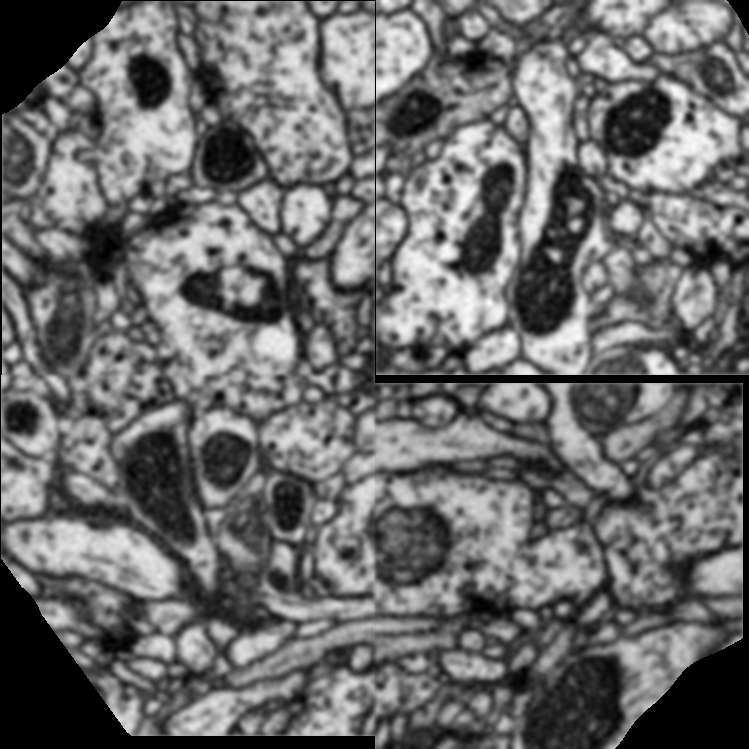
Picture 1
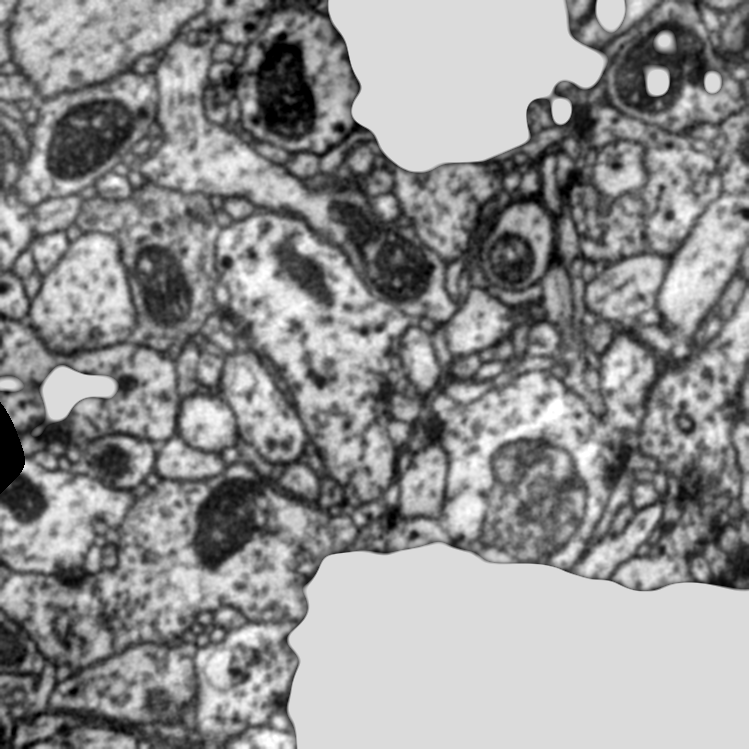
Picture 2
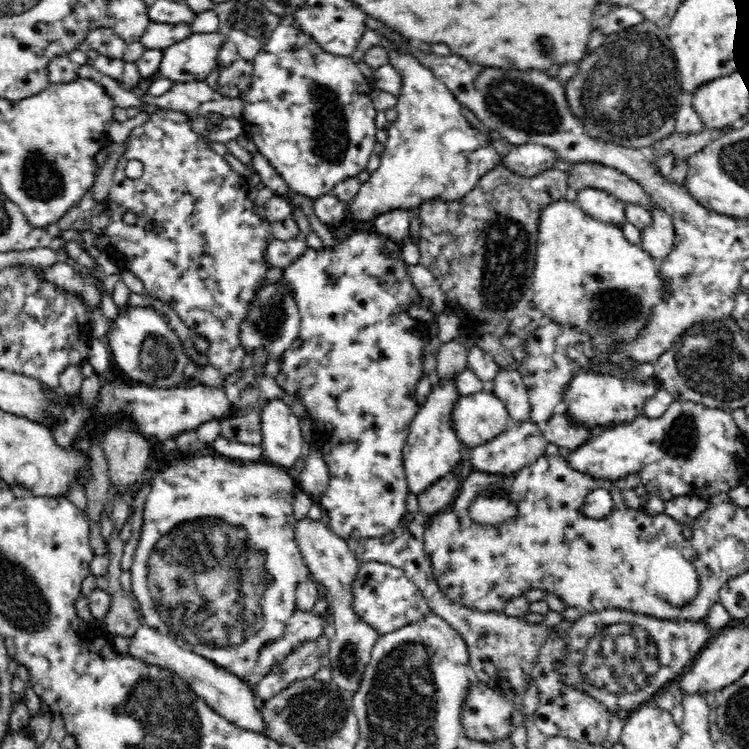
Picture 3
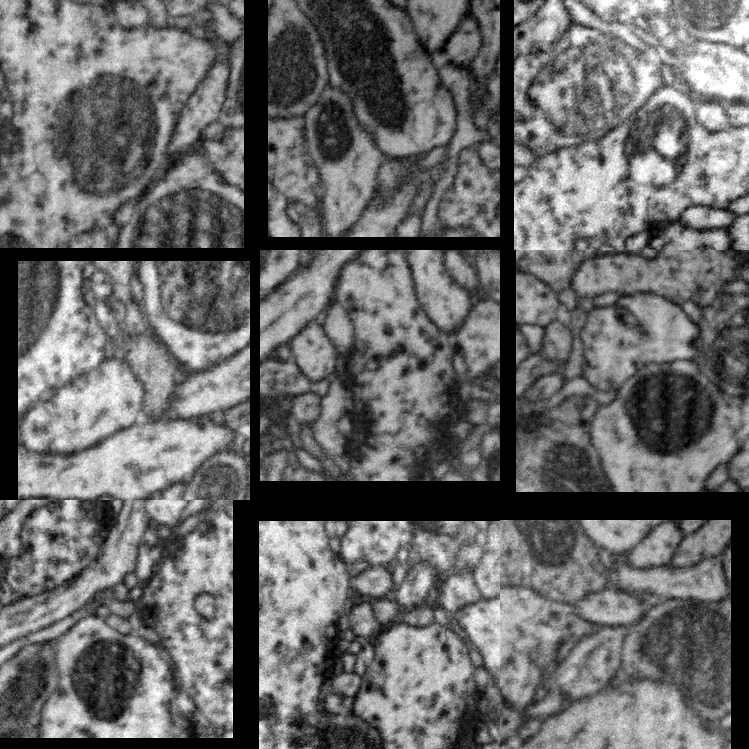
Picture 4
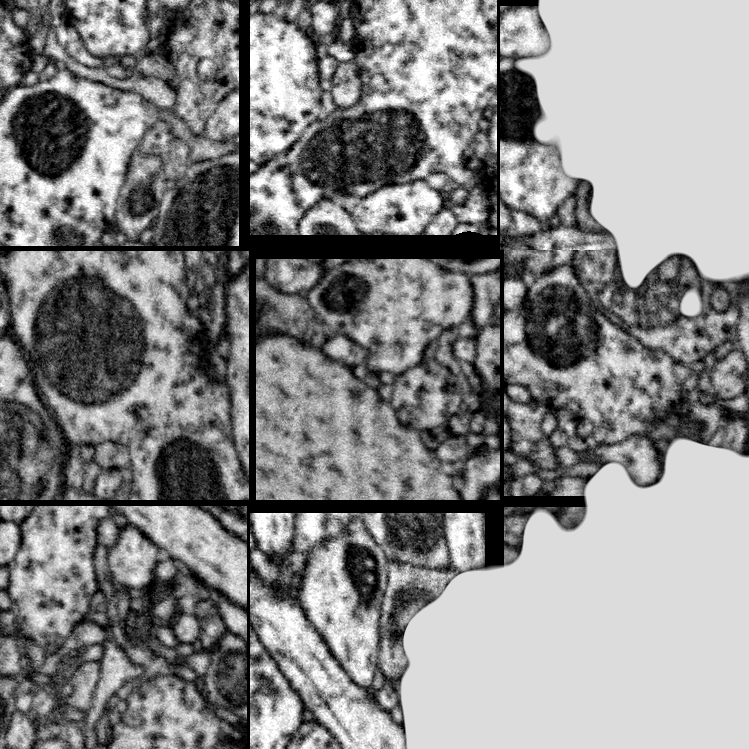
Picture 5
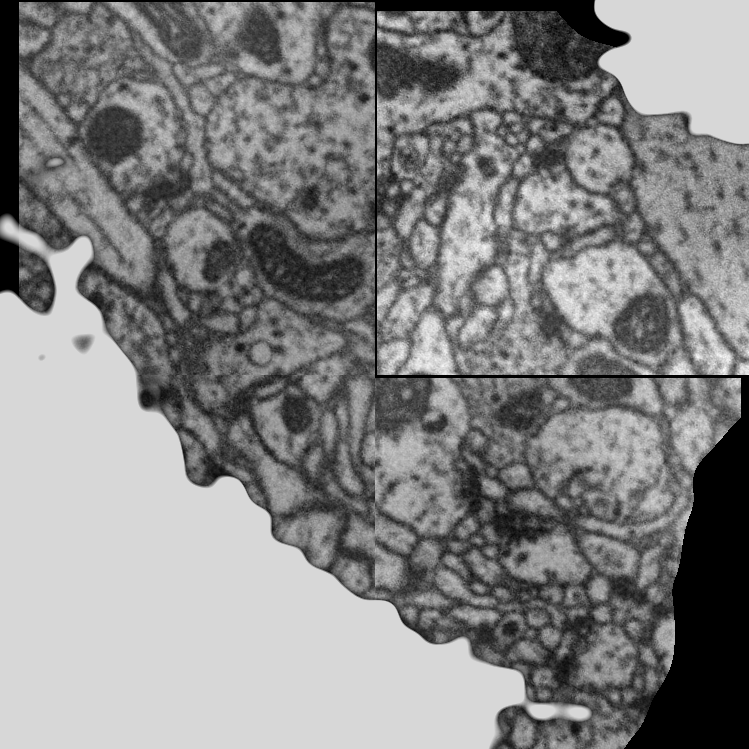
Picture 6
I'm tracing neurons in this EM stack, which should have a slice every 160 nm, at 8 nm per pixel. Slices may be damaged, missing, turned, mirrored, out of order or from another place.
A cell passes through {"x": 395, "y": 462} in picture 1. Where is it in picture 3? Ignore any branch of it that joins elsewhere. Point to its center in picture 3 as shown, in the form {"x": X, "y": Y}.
{"x": 328, "y": 560}

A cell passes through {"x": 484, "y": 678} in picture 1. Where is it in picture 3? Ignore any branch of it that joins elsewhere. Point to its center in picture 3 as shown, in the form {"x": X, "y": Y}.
{"x": 234, "y": 698}

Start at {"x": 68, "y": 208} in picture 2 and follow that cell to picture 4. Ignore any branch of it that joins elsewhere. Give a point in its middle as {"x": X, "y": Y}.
{"x": 709, "y": 542}

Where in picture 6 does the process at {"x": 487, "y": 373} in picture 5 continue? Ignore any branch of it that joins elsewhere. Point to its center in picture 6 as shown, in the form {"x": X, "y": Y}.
{"x": 468, "y": 241}

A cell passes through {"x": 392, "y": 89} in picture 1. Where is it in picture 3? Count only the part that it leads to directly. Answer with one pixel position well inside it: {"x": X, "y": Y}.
{"x": 588, "y": 274}

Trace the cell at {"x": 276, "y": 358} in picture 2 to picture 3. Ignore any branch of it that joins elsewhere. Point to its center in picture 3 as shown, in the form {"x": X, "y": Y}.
{"x": 356, "y": 362}

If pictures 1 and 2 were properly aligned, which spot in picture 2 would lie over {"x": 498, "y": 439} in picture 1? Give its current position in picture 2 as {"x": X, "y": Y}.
{"x": 489, "y": 366}

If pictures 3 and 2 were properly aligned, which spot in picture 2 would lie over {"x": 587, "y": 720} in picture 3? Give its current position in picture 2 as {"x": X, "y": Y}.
{"x": 212, "y": 746}

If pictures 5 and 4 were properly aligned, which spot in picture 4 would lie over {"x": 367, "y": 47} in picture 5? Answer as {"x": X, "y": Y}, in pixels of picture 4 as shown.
{"x": 329, "y": 638}

